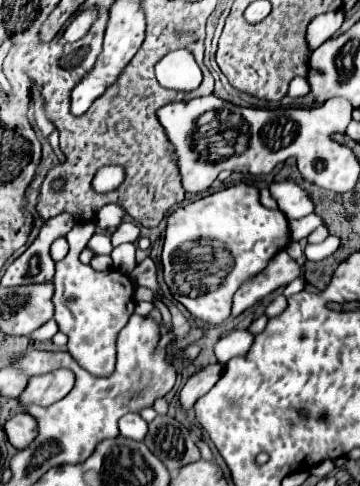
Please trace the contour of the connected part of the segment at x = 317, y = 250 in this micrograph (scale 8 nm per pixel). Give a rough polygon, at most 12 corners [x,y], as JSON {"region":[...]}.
{"region":[[330,235],[304,249],[308,261],[322,261],[338,249],[340,241]]}

